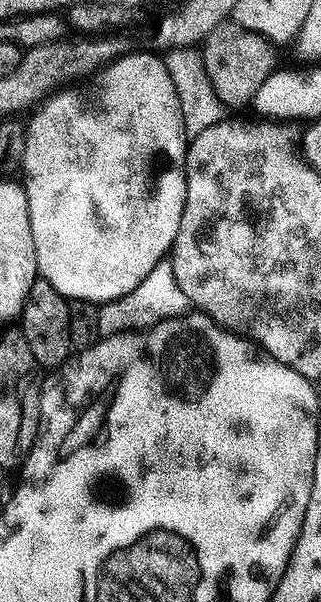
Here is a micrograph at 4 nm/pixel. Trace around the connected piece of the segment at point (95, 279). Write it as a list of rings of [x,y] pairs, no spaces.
[[[132,52],[122,54],[92,75],[93,86],[69,84],[58,89],[49,94],[32,111],[33,119],[28,119],[25,128],[26,151],[23,152],[20,169],[25,172],[23,185],[27,192],[27,204],[31,216],[31,236],[35,240],[37,273],[47,279],[67,299],[104,304],[127,296],[143,281],[147,272],[151,272],[151,268],[155,268],[155,264],[162,262],[172,251],[175,232],[179,232],[179,220],[183,216],[183,204],[187,192],[185,179],[187,139],[183,128],[183,112],[177,106],[175,84],[171,84],[171,76],[167,76],[167,72],[159,68],[158,55],[153,54],[132,54]]]

